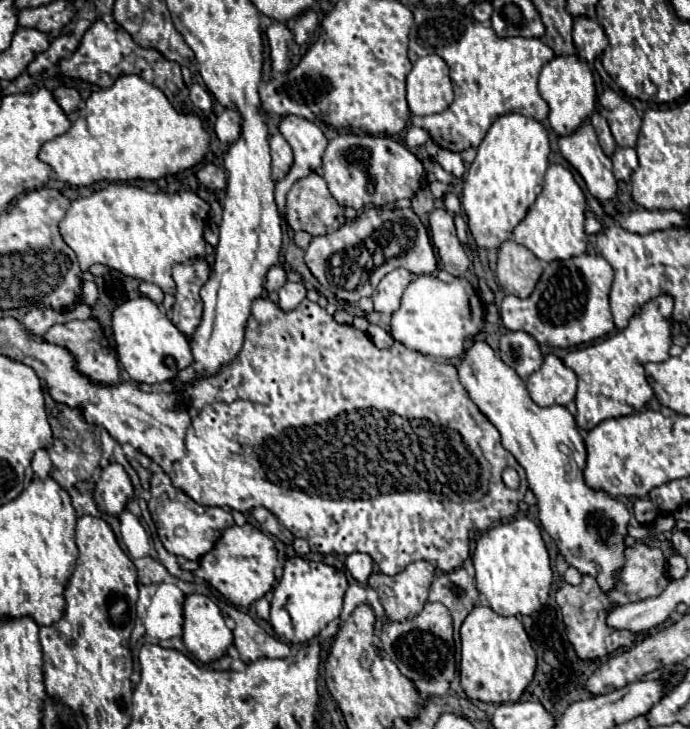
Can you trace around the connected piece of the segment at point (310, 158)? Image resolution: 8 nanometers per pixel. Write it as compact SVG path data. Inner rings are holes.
M285 116L281 120L279 130L285 136L285 140L291 144L293 158L295 158L289 174L281 182L277 182L277 186L275 186L275 202L277 202L279 212L283 216L285 196L289 192L289 188L297 180L309 176L311 172L315 172L321 166L321 158L323 158L323 150L327 146L327 138L313 122L299 118L299 116Z

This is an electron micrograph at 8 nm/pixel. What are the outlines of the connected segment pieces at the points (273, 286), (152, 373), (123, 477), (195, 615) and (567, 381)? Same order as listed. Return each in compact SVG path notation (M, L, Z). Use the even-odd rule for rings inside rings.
M271 266L269 272L267 272L267 280L265 280L265 290L269 294L275 294L283 284L287 282L285 278L285 272L279 268L279 266Z
M133 298L123 302L113 312L113 334L117 342L117 354L121 366L139 384L157 384L173 380L183 368L193 364L189 340L181 334L173 322L159 310L159 306L145 298Z
M111 462L109 466L105 466L93 490L93 498L97 500L99 508L107 514L119 516L125 510L127 500L131 496L133 496L133 484L125 468L117 462Z
M187 594L183 604L183 644L201 662L221 658L233 644L221 610L203 594Z
M549 354L543 360L543 366L529 376L527 390L537 406L555 406L569 404L577 392L577 376L571 368Z

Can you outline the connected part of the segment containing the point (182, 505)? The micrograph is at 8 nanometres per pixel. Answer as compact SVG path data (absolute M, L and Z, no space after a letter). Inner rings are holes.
M155 472L151 478L149 512L157 526L159 540L163 542L167 552L183 556L187 560L199 560L201 556L205 556L221 538L223 530L233 526L233 516L229 512L225 512L223 508L207 508L195 504L191 498L187 498L187 494L171 484L171 478L165 472Z

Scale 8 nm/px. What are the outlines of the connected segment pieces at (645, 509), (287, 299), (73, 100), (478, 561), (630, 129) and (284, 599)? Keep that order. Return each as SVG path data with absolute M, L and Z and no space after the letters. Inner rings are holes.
M637 498L633 504L633 514L641 524L651 524L655 516L658 516L658 508L655 508L653 502L647 498Z
M287 282L279 290L279 306L283 310L293 310L305 298L305 286L301 282Z
M61 86L61 88L57 88L53 94L55 94L55 100L59 102L59 106L61 106L67 114L71 114L71 112L79 106L79 102L81 102L79 92L77 92L75 88L69 88L69 86Z
M527 516L513 518L505 524L485 530L475 544L473 552L477 590L487 598L489 606L499 616L525 616L539 610L549 596L551 566L549 554L541 538L539 526Z
M605 90L597 98L597 110L607 118L611 134L621 148L635 146L641 130L641 118L631 102L613 90Z
M299 556L289 558L285 562L285 570L277 588L273 590L269 622L275 628L275 632L287 638L289 642L309 642L315 636L319 636L319 632L341 614L345 590L347 578L341 570Z

